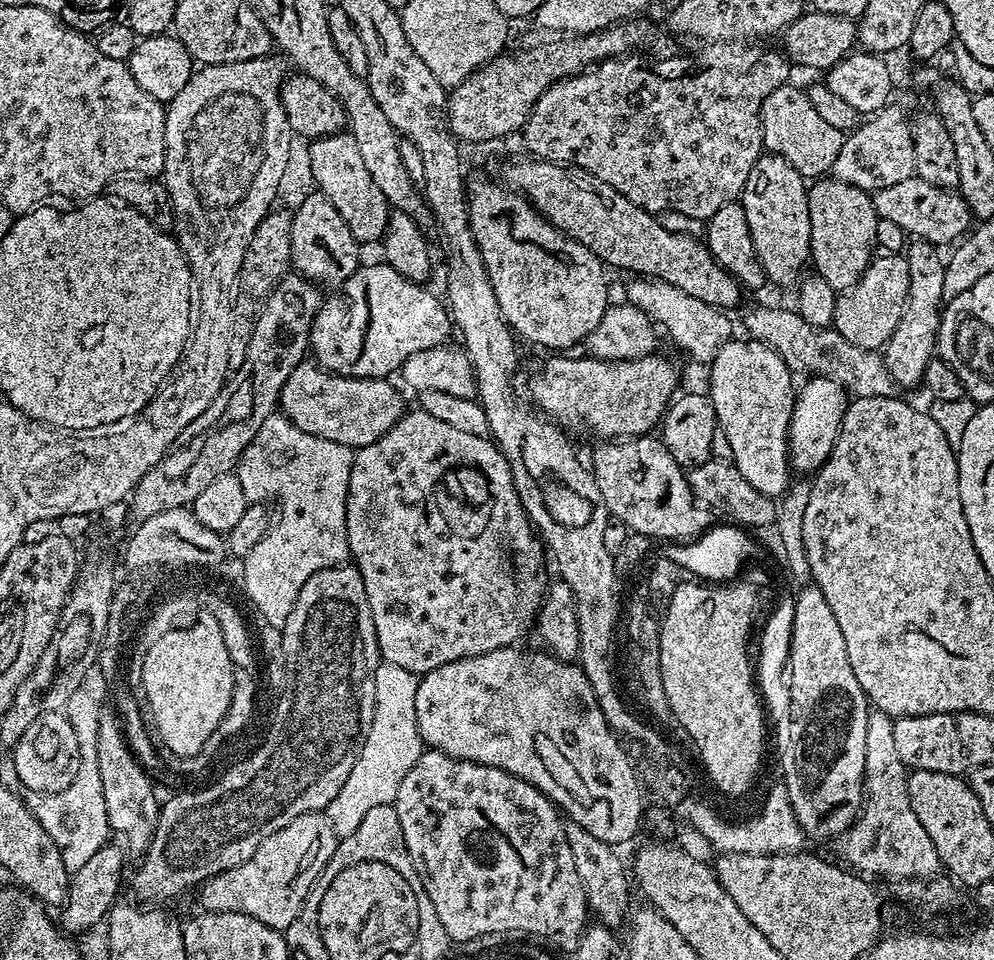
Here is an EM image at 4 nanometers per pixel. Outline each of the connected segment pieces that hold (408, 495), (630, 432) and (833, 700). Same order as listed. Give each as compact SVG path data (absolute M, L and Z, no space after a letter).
M423 410L415 411L405 411L393 428L382 434L376 442L371 442L365 448L355 449L346 498L346 538L351 563L360 571L362 582L366 586L366 602L370 602L370 614L374 614L374 630L378 638L381 661L402 666L402 670L423 674L438 666L446 666L446 662L515 645L516 639L528 627L531 629L537 623L537 612L544 600L545 589L550 584L550 577L544 573L545 553L512 481L508 459L495 443L488 436L466 434L465 431L449 426Z
M552 354L548 361L544 364L544 373L537 378L532 384L532 396L536 399L535 407L547 419L557 423L564 429L565 433L573 434L572 432L593 432L594 435L600 436L601 441L612 442L617 438L631 438L633 436L646 436L653 431L652 427L659 425L663 421L665 412L668 411L669 404L672 403L677 395L680 384L680 372L676 369L676 364L668 356L660 356L661 354L653 354L644 356L640 360L597 360L596 357L587 354L581 354L580 357L572 356L576 354Z
M815 586L801 587L799 591L795 593L795 599L793 636L790 638L787 667L787 682L789 696L792 702L790 715L786 720L786 724L788 724L788 737L784 740L784 753L780 756L780 768L784 771L782 783L786 791L788 791L790 806L794 810L794 818L798 818L798 826L804 832L805 837L807 837L809 841L832 840L835 836L843 837L862 811L865 797L866 730L868 729L870 705L868 703L868 695L862 690L862 686L858 686L858 678L854 678L854 669L850 667L850 657L846 655L846 641L842 638L842 629L838 627L838 621L835 620L834 613L830 611L830 606L826 603L826 598L822 594L822 590Z

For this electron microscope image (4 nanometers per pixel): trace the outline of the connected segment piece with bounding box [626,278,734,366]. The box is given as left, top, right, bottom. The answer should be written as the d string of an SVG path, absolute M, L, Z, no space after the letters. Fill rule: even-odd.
M632 278L628 284L627 303L641 308L661 329L672 335L672 340L680 348L685 348L698 363L711 365L718 350L727 340L733 339L732 320L727 311L710 306L686 290L678 290L670 282L659 278ZM664 327L664 328L663 328Z

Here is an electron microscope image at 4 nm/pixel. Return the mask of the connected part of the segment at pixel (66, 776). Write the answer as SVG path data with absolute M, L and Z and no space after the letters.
M60 712L42 714L38 722L33 722L22 734L14 751L11 753L16 767L16 776L21 785L35 792L61 792L74 782L74 774L78 774L78 738L74 738L74 726L70 726L68 717Z

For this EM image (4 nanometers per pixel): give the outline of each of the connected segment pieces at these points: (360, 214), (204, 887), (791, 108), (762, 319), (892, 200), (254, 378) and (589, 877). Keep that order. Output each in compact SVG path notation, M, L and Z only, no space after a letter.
M345 130L333 136L317 136L308 148L308 168L312 171L315 187L330 202L334 202L334 210L342 214L350 234L361 245L367 246L371 240L379 241L388 229L390 205L387 198L378 190L374 178L366 172L362 162L362 154L358 151L358 142L354 142L352 133Z
M324 812L302 814L286 826L282 826L282 830L270 834L270 838L266 838L266 842L262 842L258 850L254 850L254 854L245 864L219 872L199 885L199 907L206 912L241 912L250 918L258 918L258 922L266 926L286 930L294 922L294 918L298 918L304 899L307 898L309 890L316 885L316 879L326 866L326 862L330 862L337 843L336 831L332 829L332 824Z
M789 82L774 90L762 106L760 121L764 147L771 155L786 158L786 162L790 162L802 177L827 177L834 166L834 158L838 158L838 150L842 150L845 133L826 123L818 115L818 110L814 110L807 91L803 87L795 88L794 84Z
M788 308L750 309L744 316L744 328L748 331L745 333L773 348L792 373L805 372L808 378L829 376L840 383L849 397L886 398L897 395L898 386L894 378L890 378L890 370L886 370L886 362L879 351L854 346L854 342L846 342L835 328L814 326L806 322L799 312Z
M921 176L906 178L906 182L897 182L895 186L886 186L871 193L872 205L877 217L886 222L895 222L902 226L905 234L912 238L929 240L931 244L945 246L951 240L959 241L973 227L974 217L961 198L959 191L951 188L930 186Z
M299 274L285 275L278 282L275 290L263 301L260 317L255 317L252 325L252 337L249 349L246 350L245 361L240 369L233 371L228 379L224 381L224 389L178 434L178 438L172 447L168 449L154 467L138 482L130 497L130 516L133 521L139 522L146 518L154 518L154 514L162 514L162 510L174 510L175 508L187 508L196 501L198 494L214 482L214 478L222 478L229 475L240 463L240 455L250 446L254 434L277 411L280 402L280 391L286 385L286 380L293 373L294 368L306 360L310 352L310 341L312 338L312 323L322 303L321 289L317 287L308 277Z
M567 819L564 823L566 840L570 842L570 854L574 854L574 867L578 870L578 878L582 878L584 893L588 899L588 907L591 915L605 928L619 929L625 923L633 903L632 892L628 889L630 884L630 872L624 869L620 856L613 845L602 842L602 838L594 837L584 827L579 826L573 820Z

